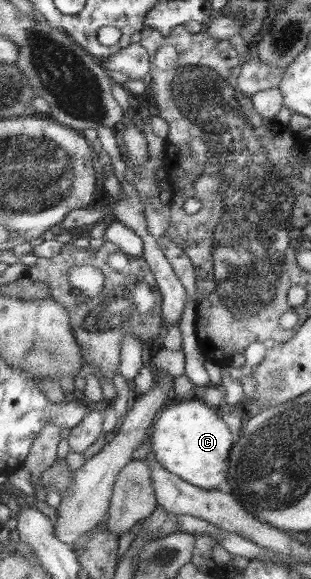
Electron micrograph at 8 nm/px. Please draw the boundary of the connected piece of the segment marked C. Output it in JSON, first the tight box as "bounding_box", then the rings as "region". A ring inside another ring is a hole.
{"bounding_box":[149,397,236,491],"region":[[[193,397],[187,401],[169,402],[158,416],[149,442],[156,460],[169,474],[205,491],[216,490],[217,485],[225,483],[230,451],[236,444],[227,425],[215,415],[215,411]]]}

